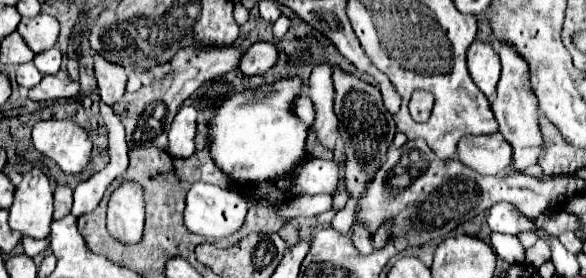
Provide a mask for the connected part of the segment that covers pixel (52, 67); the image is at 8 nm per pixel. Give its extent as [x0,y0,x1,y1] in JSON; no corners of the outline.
[33,48,61,74]

